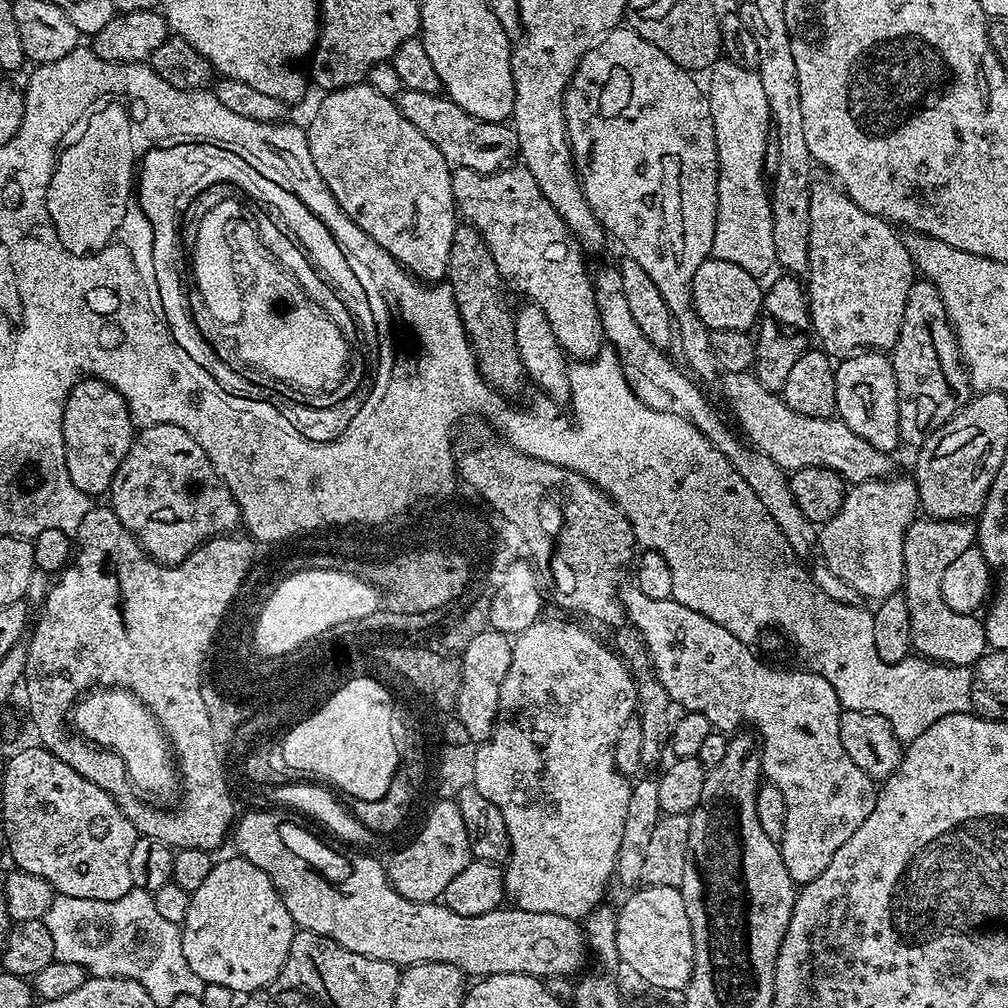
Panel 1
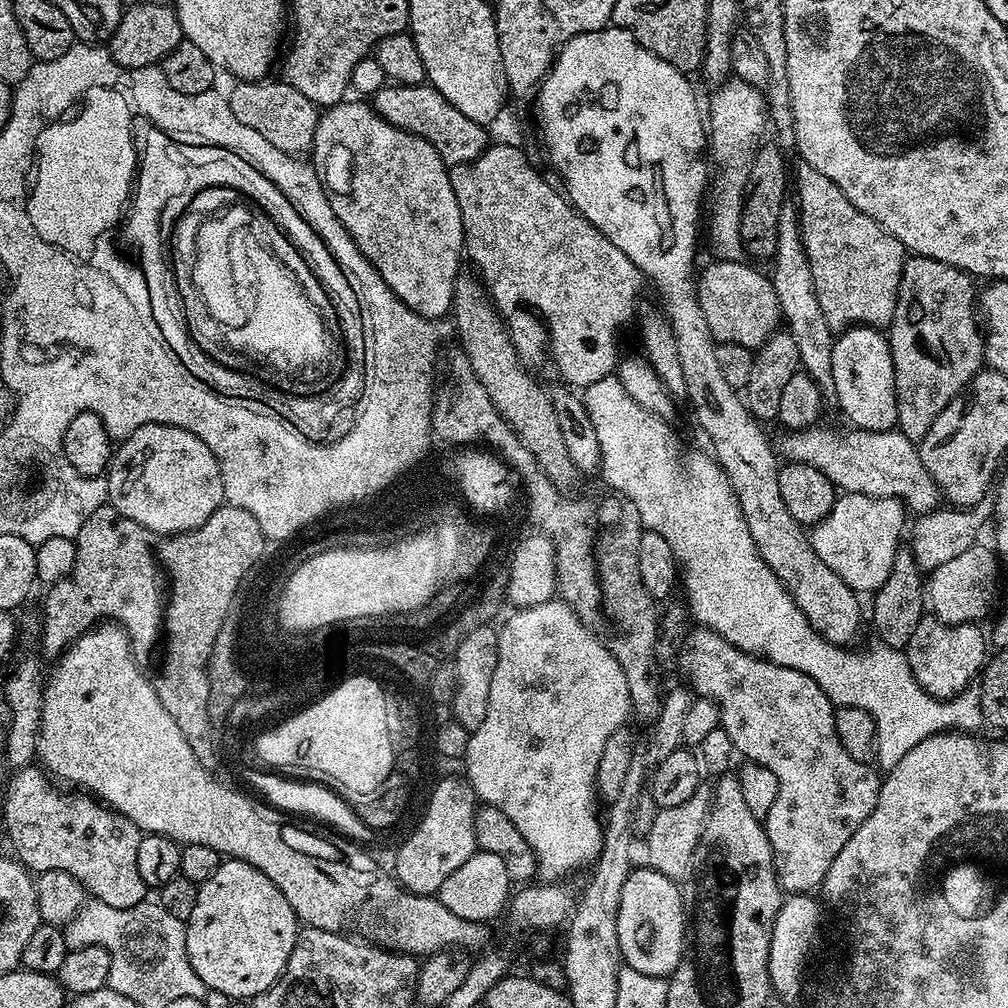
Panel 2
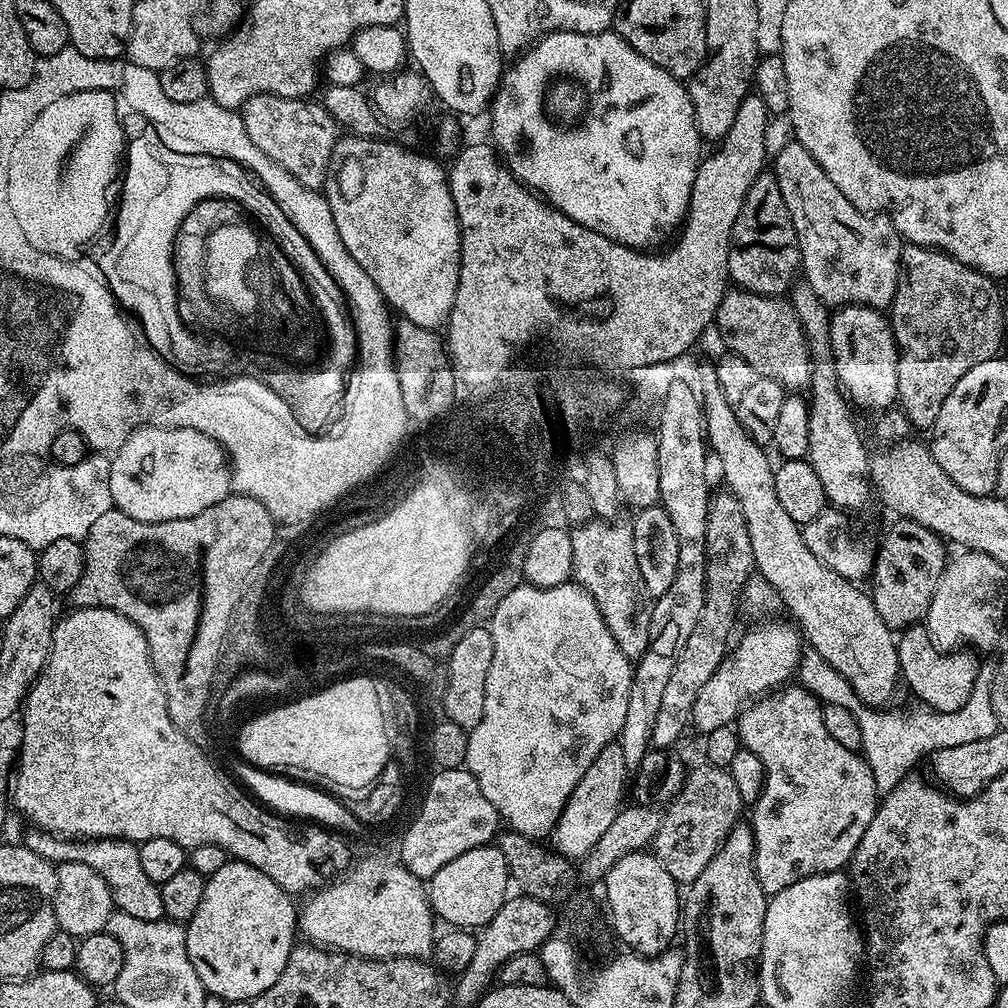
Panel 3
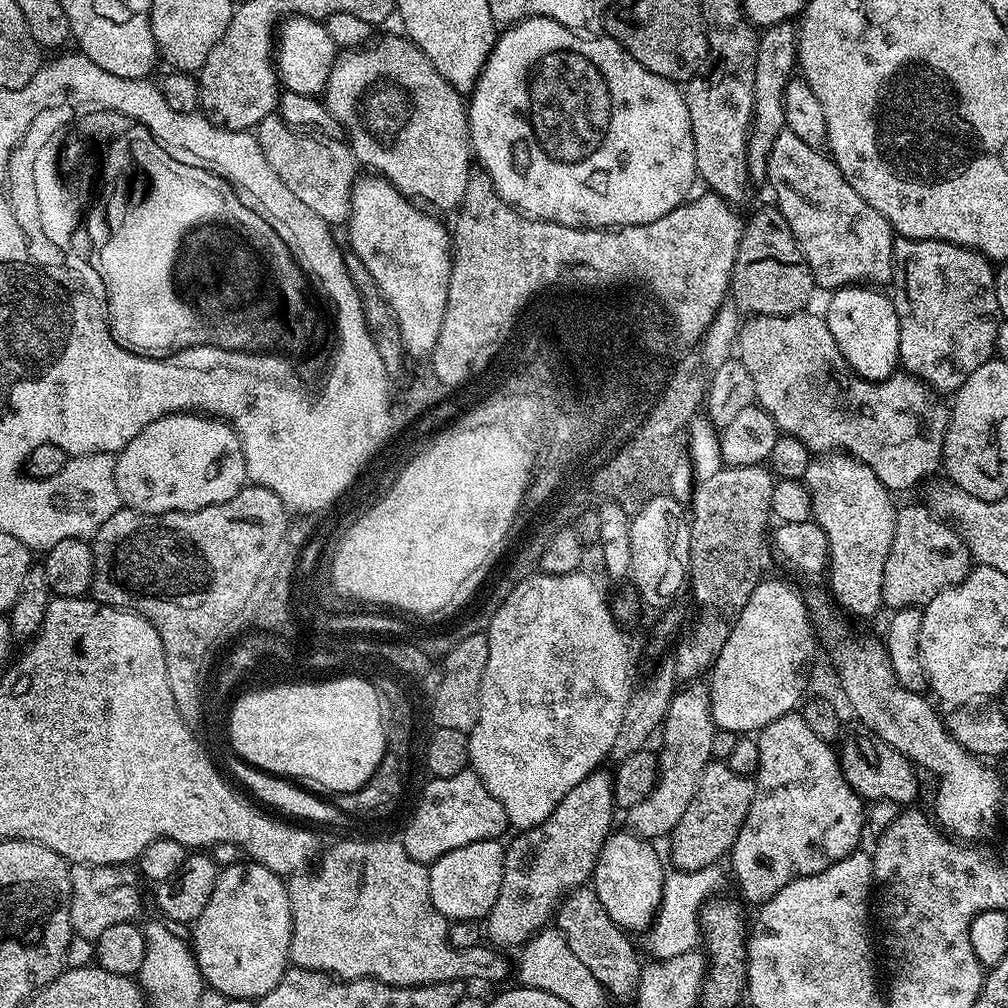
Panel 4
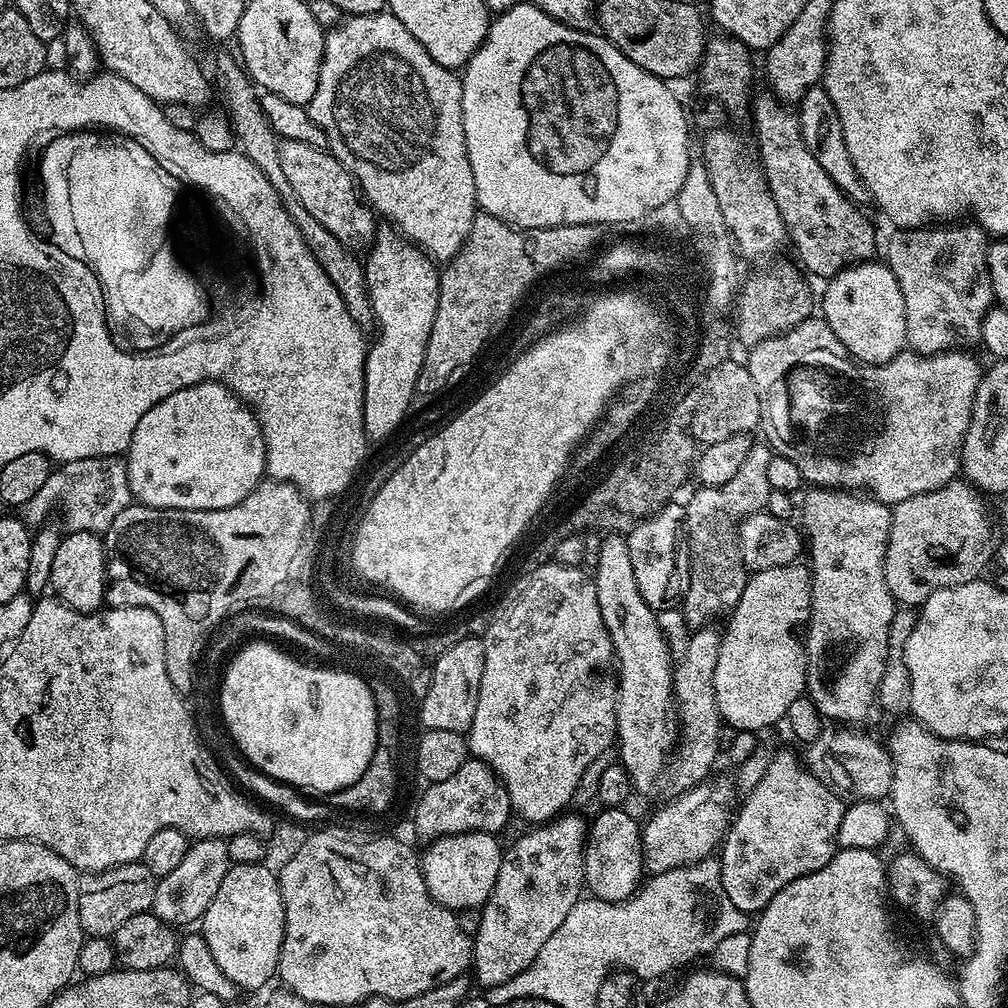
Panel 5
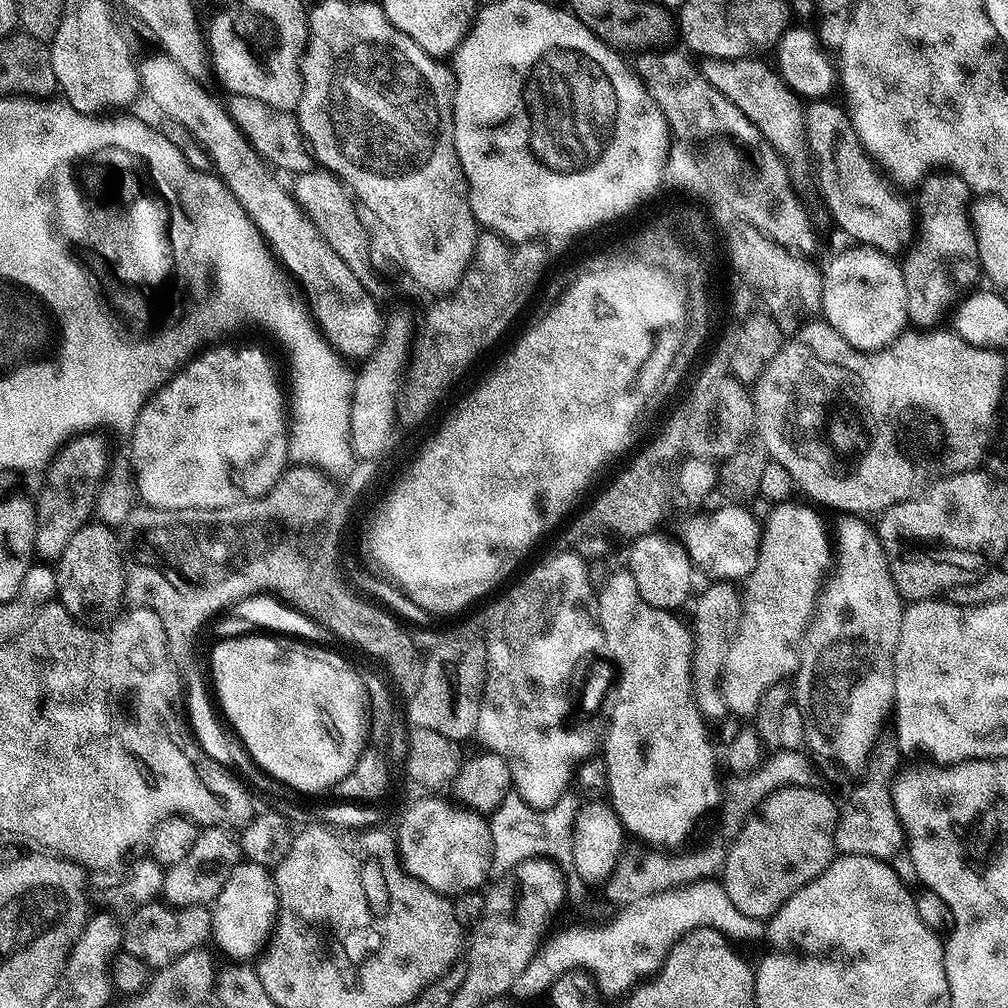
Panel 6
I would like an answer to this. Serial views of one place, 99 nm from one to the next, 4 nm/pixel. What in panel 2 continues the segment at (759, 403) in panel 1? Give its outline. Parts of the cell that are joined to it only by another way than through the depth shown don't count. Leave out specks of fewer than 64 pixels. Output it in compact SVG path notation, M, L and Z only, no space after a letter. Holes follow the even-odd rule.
M824 427L803 428L800 432L785 431L784 441L778 444L779 455L793 464L822 470L822 474L826 474L841 493L861 492L867 496L903 500L905 509L912 514L934 512L941 507L940 488L934 478L930 478L919 447L899 430L871 432L857 428L839 432L836 428Z

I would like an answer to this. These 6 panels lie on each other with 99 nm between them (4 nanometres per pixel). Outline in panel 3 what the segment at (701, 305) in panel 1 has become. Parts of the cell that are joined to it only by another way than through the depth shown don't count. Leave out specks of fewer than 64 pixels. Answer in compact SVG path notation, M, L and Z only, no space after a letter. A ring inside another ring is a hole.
M728 290L716 311L715 327L720 327L724 340L728 343L727 351L734 356L746 358L750 366L754 366L757 374L766 378L774 378L786 390L807 389L812 382L812 358L808 354L808 343L804 337L802 326L798 322L798 314L794 314L791 303L787 299L775 296L761 296L758 293L743 290Z

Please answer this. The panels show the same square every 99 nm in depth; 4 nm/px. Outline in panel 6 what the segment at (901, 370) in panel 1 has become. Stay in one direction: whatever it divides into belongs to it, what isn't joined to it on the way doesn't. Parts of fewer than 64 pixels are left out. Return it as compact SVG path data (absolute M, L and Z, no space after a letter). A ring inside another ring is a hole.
M971 215L924 216L921 220L919 217L914 224L914 246L909 247L902 256L902 271L909 321L920 330L935 329L939 325L936 323L957 307L962 293L975 289L979 285L976 283L982 280L976 230Z

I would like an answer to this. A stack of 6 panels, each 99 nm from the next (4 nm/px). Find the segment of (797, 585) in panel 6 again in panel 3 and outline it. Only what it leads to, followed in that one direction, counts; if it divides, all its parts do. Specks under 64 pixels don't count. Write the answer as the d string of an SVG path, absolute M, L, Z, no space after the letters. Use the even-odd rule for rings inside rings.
M760 624L750 629L740 641L735 641L718 670L710 674L706 686L702 686L702 691L698 693L690 721L693 729L696 727L700 734L707 734L710 730L718 730L718 726L732 724L749 701L755 702L769 692L785 687L791 681L788 679L797 675L802 644L797 633L789 628L783 628L780 624Z

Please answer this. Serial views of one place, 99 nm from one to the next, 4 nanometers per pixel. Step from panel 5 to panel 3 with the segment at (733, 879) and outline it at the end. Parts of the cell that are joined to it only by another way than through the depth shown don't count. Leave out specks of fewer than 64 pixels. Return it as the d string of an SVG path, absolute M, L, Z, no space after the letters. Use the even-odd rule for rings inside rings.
M785 686L777 691L769 692L768 695L760 697L755 702L749 703L734 724L736 731L740 733L741 745L750 749L754 754L758 754L758 758L762 758L762 766L766 770L762 794L750 808L750 812L752 812L750 827L754 838L754 846L756 847L754 866L758 874L758 882L769 898L778 895L782 890L786 890L786 886L794 886L794 882L798 882L802 878L810 878L814 874L826 874L827 872L839 872L847 869L849 862L852 861L854 850L858 850L858 842L862 842L862 834L866 834L866 826L870 826L870 822L874 818L878 803L874 774L867 760L864 759L860 752L846 750L846 746L841 746L826 731L826 722L822 722L823 707L821 701L816 699L816 695L813 692L809 692L803 686L792 687Z

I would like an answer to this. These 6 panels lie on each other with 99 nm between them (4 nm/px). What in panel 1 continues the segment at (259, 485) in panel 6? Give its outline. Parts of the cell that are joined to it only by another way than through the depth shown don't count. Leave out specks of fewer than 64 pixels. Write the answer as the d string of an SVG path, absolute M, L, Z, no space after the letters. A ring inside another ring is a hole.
M149 424L141 427L135 433L130 450L126 454L124 461L118 466L118 470L112 479L111 496L110 506L118 514L122 526L126 526L126 530L130 530L130 534L134 534L134 538L144 547L145 552L160 564L181 564L200 545L205 544L206 541L211 540L213 537L231 533L235 529L232 527L241 523L240 507L236 505L236 499L232 497L232 491L224 485L224 481L214 470L210 458L202 450L202 446L198 446L198 442L194 442L194 438L190 438L190 434L186 434L186 430L182 430L173 424Z

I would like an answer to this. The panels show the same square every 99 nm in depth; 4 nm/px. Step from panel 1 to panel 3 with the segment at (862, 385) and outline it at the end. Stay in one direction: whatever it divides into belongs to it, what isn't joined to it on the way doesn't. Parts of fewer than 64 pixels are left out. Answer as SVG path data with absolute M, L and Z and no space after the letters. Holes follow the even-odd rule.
M845 304L843 308L835 309L831 317L832 360L836 363L841 389L857 409L891 409L898 400L900 354L889 317L881 309L868 308L865 304Z

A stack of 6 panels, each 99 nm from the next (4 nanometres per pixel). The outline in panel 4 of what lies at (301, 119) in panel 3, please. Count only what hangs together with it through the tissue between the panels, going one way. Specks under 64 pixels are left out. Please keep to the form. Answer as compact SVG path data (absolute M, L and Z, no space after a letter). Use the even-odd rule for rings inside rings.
M278 114L262 118L262 122L254 129L254 135L266 162L270 162L270 170L274 170L274 174L278 174L282 182L286 182L290 194L294 194L298 202L310 206L310 210L314 210L314 214L318 214L318 218L322 218L329 226L343 225L347 221L352 183L357 178L358 165L355 156L352 155L352 149L343 139L323 134L316 137L311 131L293 128Z

